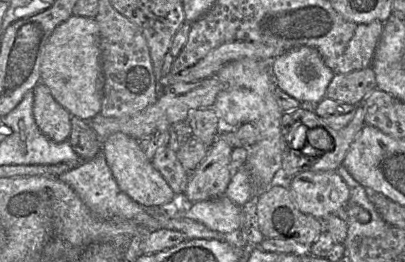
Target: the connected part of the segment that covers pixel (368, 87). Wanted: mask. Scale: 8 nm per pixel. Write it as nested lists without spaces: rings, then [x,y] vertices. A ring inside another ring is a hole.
[[[370,67],[347,74],[336,74],[326,91],[326,97],[336,102],[357,106],[376,89],[376,79]]]

